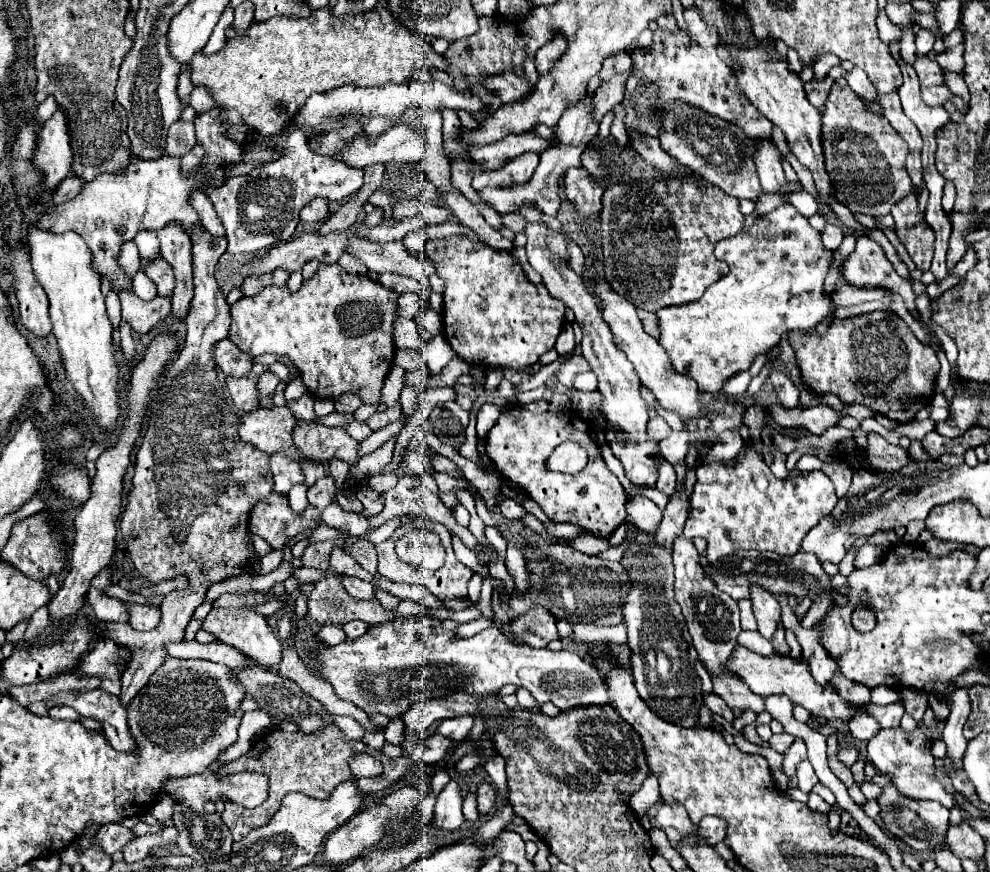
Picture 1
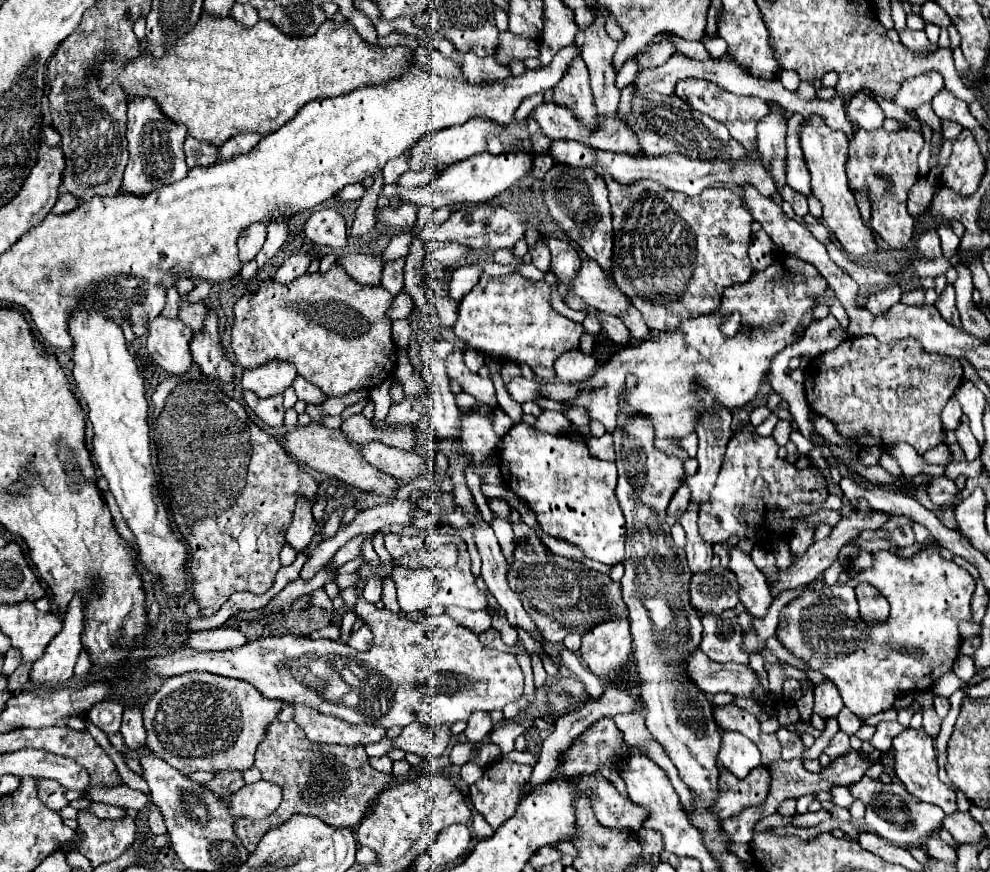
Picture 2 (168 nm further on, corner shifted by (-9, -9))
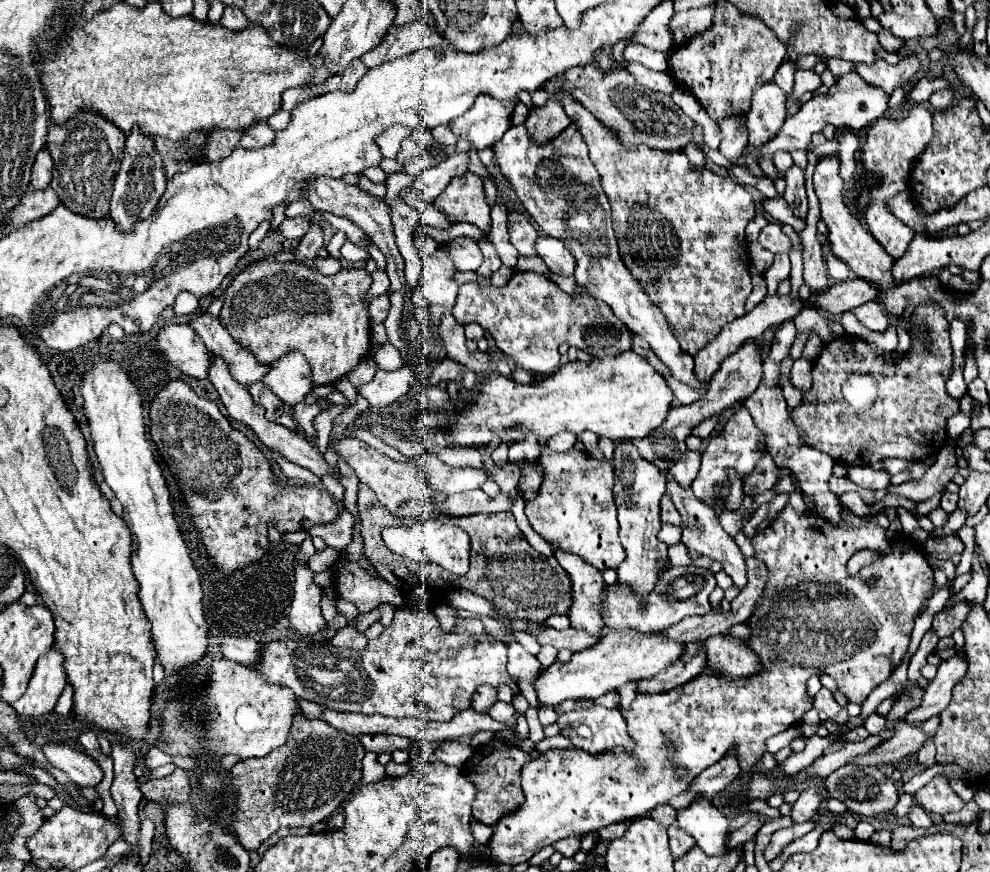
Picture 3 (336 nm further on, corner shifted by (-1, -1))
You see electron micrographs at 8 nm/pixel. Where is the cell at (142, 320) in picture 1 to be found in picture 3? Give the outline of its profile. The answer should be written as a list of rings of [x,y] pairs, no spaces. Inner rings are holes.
[[[164,325],[156,335],[156,343],[164,357],[184,375],[206,379],[210,351],[188,325]]]

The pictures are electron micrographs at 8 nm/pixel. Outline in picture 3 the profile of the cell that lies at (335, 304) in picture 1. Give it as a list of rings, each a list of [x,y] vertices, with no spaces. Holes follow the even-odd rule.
[[[256,261],[246,267],[240,275],[234,277],[230,287],[224,293],[224,307],[220,311],[220,323],[228,329],[232,339],[248,349],[258,363],[268,365],[278,359],[288,349],[298,349],[310,363],[312,383],[334,385],[346,377],[362,359],[372,351],[370,343],[370,317],[368,289],[372,277],[364,269],[340,269],[336,275],[320,275],[310,271],[306,265],[296,263],[278,263],[278,261]]]

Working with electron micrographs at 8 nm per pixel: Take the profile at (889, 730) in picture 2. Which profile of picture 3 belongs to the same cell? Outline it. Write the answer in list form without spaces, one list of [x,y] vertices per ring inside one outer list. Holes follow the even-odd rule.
[[[872,713],[872,715],[866,719],[864,727],[868,729],[870,735],[880,735],[880,733],[884,733],[884,729],[886,729],[886,719],[880,717],[878,713]]]

